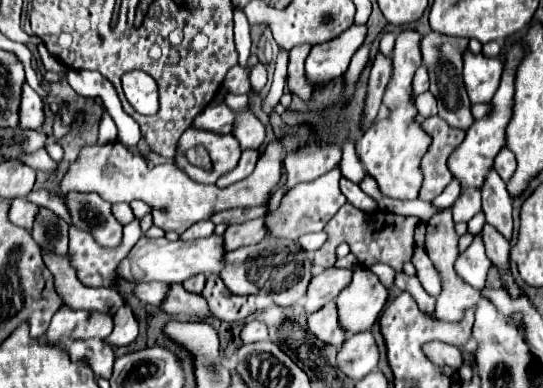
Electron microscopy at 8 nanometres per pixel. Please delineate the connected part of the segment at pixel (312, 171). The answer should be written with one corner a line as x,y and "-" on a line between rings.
329,142
329,146
313,146
313,150
301,150
301,154
291,154
285,160
287,190
301,182
313,182
315,178
337,166
339,160
341,148
335,146
335,142

